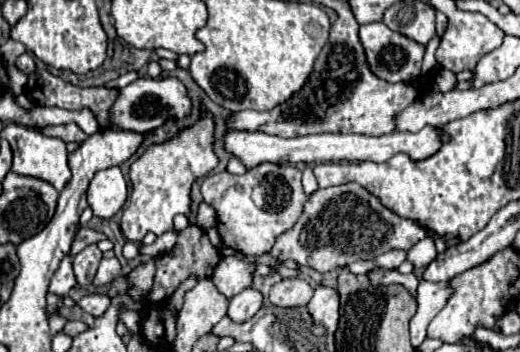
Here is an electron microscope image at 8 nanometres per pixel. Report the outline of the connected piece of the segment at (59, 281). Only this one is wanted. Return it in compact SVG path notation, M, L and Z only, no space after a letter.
M65 255L57 273L51 279L49 291L57 293L57 295L67 295L71 289L75 287L75 275L73 275L73 265L71 265L71 257Z

